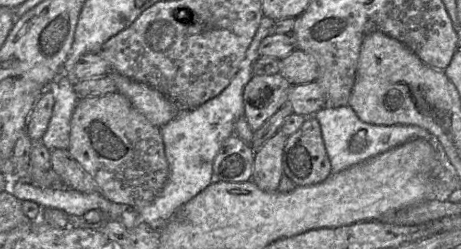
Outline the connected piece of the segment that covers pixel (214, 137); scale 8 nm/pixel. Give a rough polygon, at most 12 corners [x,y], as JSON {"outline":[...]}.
{"outline":[[262,16],[220,94],[160,128],[169,177],[140,222],[160,231],[212,183],[214,158],[244,115]]}

